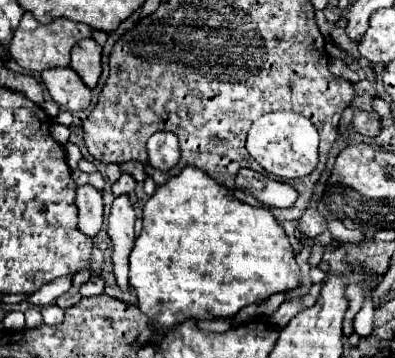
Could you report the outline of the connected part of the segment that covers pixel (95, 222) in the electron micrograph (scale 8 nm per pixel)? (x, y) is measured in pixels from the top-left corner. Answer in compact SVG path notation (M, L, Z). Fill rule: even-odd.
M83 184L77 188L75 204L79 208L79 230L87 236L95 236L101 230L103 222L103 198L97 188Z

